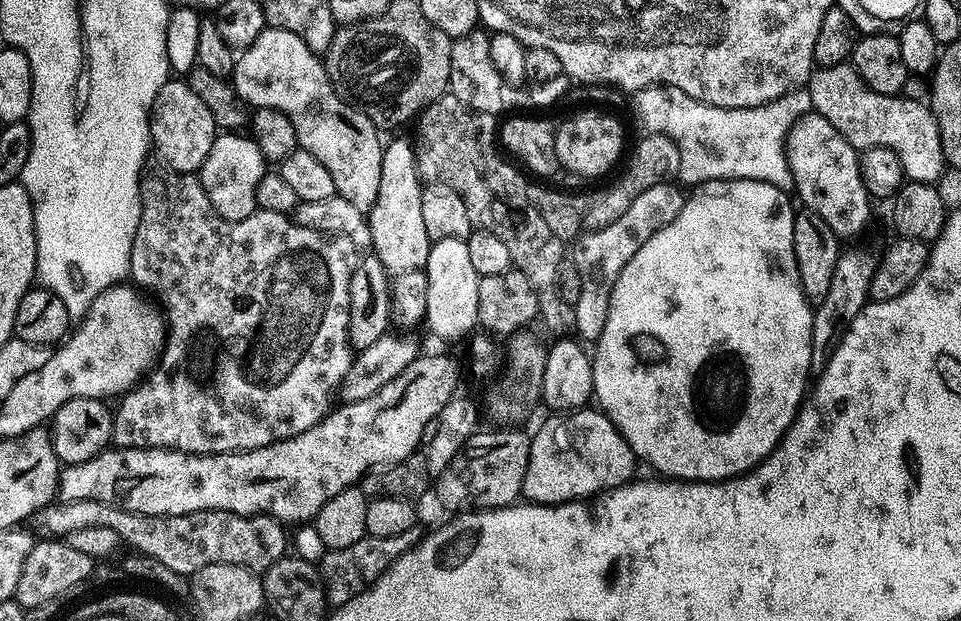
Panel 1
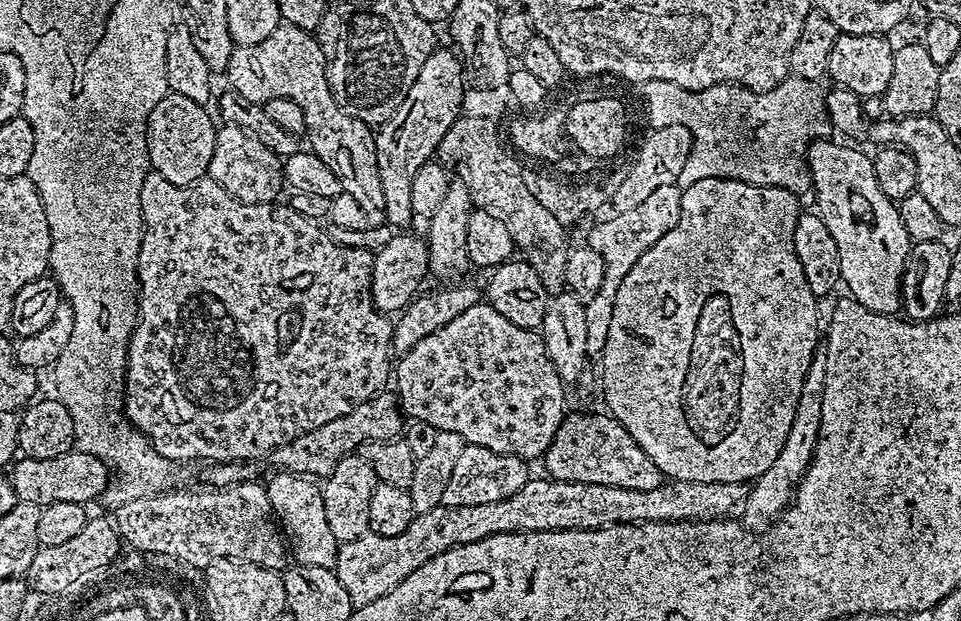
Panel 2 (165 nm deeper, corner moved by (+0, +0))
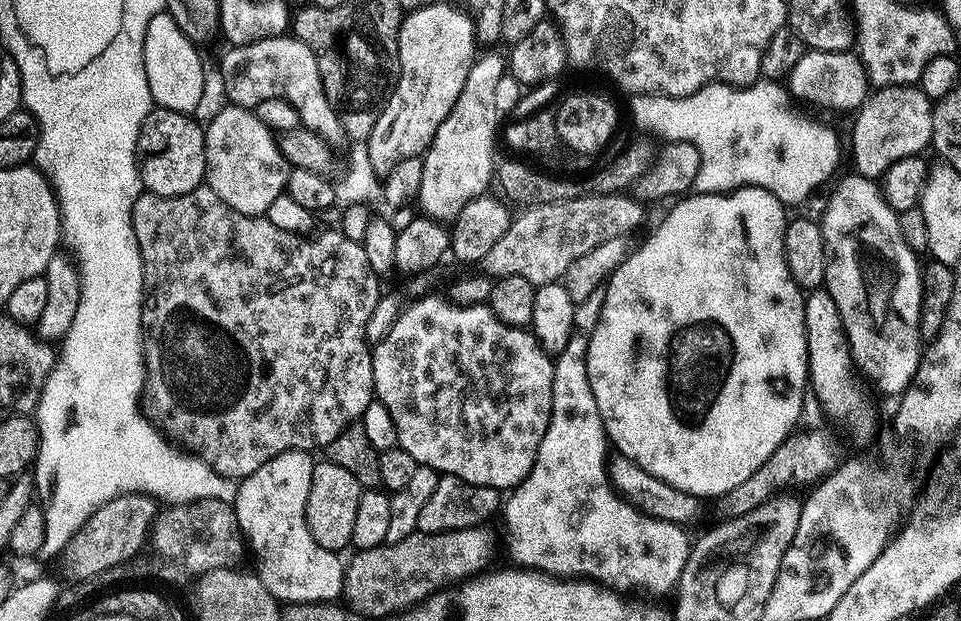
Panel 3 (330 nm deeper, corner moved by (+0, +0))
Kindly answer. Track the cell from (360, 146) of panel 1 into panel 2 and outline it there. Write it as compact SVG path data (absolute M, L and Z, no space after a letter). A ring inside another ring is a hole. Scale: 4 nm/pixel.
M277 26L270 34L266 34L266 38L262 38L262 42L254 42L254 46L246 46L240 48L239 51L233 55L232 70L230 73L231 87L236 89L244 98L252 100L256 104L267 106L274 102L290 102L294 106L298 106L298 110L302 110L302 118L306 122L306 147L309 152L315 154L322 162L326 162L326 166L330 170L330 174L334 174L334 178L338 178L338 186L340 193L346 194L353 198L353 203L356 203L358 209L363 213L366 222L369 226L376 226L380 223L380 215L382 214L382 190L380 189L380 136L377 129L372 128L365 120L358 118L354 114L347 112L338 101L336 101L336 91L332 88L332 73L330 71L330 62L324 57L324 49L313 37L307 36L305 32L299 32L297 28L289 28L287 26Z

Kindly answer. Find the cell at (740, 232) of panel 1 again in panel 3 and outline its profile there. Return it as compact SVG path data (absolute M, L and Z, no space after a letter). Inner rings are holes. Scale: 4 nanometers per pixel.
M738 188L734 192L727 194L688 194L677 199L676 204L664 216L664 221L652 232L652 237L641 246L640 249L629 251L627 258L616 267L616 271L608 277L606 281L607 292L605 294L605 304L602 306L604 314L604 328L594 330L588 342L588 377L590 378L590 390L594 390L594 402L598 402L598 414L604 420L604 435L621 452L625 461L637 464L642 470L646 470L654 478L674 486L678 490L688 492L691 496L707 498L707 496L723 497L725 493L734 490L742 485L763 463L770 458L778 446L788 436L793 434L797 427L796 419L800 416L800 411L804 408L804 390L809 387L808 374L808 339L806 338L806 322L804 321L804 301L805 293L794 282L794 278L788 269L788 263L784 257L784 229L786 227L785 205L781 204L774 194L770 194L761 188Z

